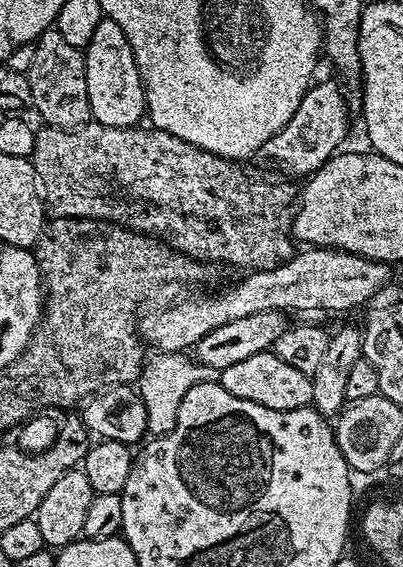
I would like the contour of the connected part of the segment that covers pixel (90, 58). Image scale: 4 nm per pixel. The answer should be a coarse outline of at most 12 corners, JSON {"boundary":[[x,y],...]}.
{"boundary":[[117,21],[83,57],[94,122],[142,124],[147,90]]}

